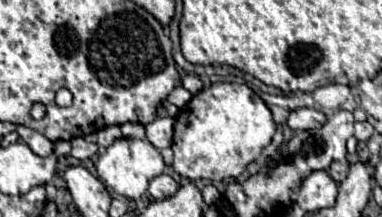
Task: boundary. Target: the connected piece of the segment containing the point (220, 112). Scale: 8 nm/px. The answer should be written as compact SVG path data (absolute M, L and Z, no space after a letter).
M214 82L180 110L174 124L172 168L190 180L238 178L272 142L276 124L264 100L246 84Z

